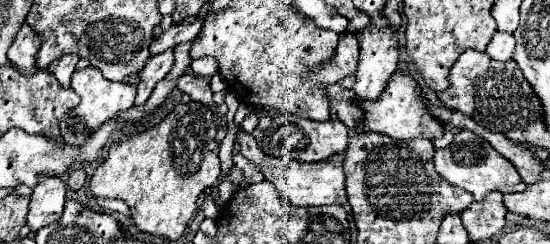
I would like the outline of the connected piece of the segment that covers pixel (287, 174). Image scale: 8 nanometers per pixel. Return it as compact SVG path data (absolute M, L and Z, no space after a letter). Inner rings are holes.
M238 129L238 145L240 145L240 153L252 161L254 165L260 167L260 171L264 173L264 177L274 183L280 191L280 195L284 199L288 199L292 205L298 207L312 207L312 205L344 205L346 203L346 187L344 187L344 171L342 171L342 163L344 163L344 155L332 155L332 159L320 161L320 163L300 163L294 159L276 159L276 157L268 157L262 153L262 149L258 147L256 139L246 133L244 129Z

